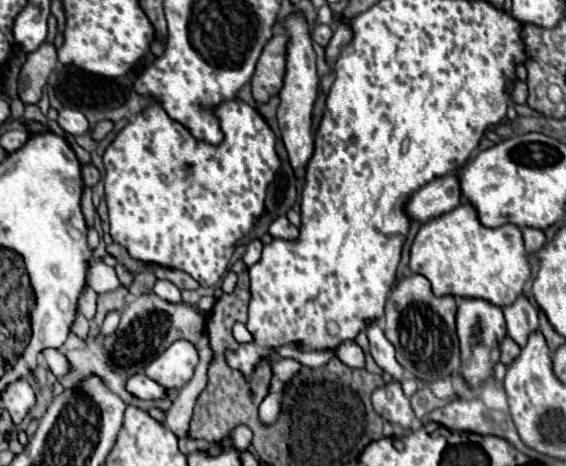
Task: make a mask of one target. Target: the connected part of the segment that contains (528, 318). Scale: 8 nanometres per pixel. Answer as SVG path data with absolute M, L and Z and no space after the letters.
M519 296L515 304L509 304L503 308L505 322L507 322L507 334L519 344L527 344L527 336L539 328L537 320L537 308L529 302L527 296Z

